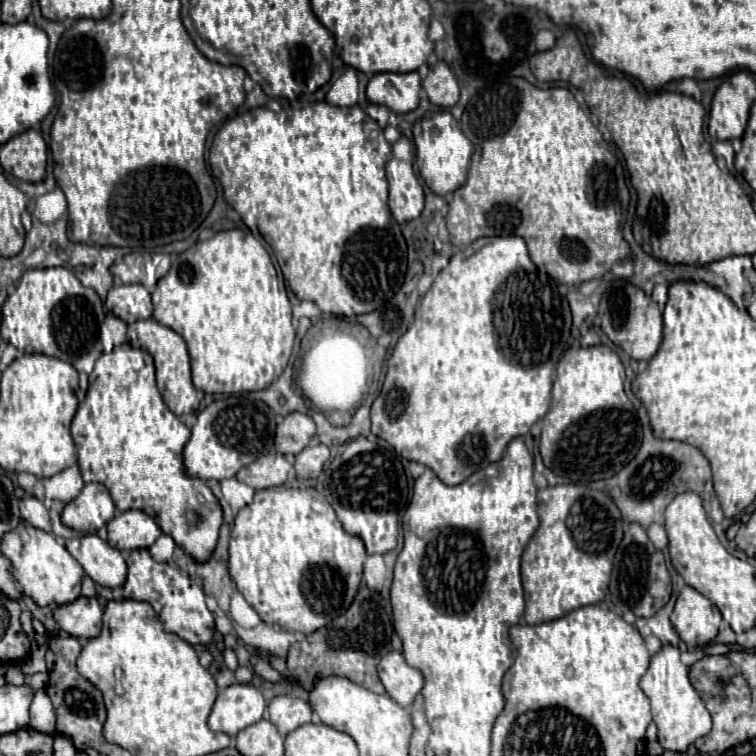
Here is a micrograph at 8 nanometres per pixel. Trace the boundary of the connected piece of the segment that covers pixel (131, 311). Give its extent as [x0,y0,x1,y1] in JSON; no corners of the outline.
[106,284,152,324]

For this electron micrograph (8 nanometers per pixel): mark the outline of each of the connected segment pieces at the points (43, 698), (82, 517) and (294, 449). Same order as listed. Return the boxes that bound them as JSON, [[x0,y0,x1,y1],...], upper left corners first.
[[30,690,56,734],[62,484,116,532],[274,412,316,456]]

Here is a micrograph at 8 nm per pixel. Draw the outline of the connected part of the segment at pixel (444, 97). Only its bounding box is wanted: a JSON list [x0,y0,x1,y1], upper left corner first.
[422,60,460,108]

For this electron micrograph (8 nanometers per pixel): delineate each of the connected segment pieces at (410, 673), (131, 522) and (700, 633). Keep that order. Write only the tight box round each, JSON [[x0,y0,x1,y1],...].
[[378,650,424,706],[108,510,162,552],[670,586,722,646]]

